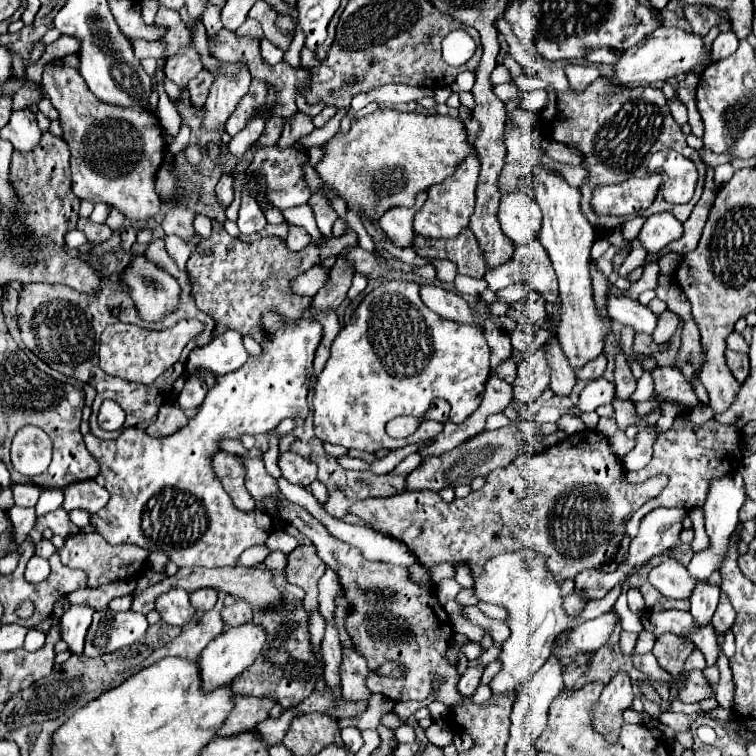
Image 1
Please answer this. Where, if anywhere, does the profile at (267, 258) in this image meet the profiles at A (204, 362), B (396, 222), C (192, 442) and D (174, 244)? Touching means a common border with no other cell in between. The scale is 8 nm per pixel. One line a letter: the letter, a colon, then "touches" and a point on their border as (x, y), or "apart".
A: touches (230, 330)
B: apart
C: touches (281, 314)
D: touches (190, 255)

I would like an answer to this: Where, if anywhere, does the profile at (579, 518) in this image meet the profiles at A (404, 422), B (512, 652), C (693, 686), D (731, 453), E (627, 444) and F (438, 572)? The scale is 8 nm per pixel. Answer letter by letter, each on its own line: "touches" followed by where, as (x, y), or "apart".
A: apart
B: touches (520, 550)
C: apart
D: touches (648, 500)
E: touches (613, 450)
F: touches (441, 563)

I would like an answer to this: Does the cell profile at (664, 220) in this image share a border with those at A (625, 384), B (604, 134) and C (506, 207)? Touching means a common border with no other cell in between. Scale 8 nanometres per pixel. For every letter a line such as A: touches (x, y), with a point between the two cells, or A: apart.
A: apart
B: touches (667, 212)
C: apart

